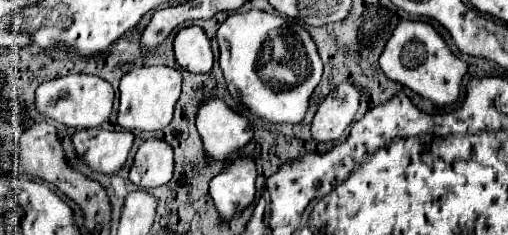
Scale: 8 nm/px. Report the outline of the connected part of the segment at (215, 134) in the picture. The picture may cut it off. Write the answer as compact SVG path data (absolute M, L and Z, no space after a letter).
M208 99L200 105L196 127L206 153L216 161L226 159L230 153L244 147L254 135L250 119L236 113L222 99Z

